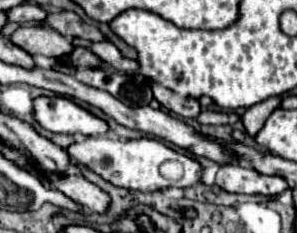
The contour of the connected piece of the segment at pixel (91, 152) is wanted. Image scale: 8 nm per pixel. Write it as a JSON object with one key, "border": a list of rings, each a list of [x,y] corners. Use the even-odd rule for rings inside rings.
{"border":[[[85,138],[83,142],[73,142],[67,148],[67,154],[71,154],[77,164],[93,170],[95,174],[99,174],[101,178],[109,180],[115,186],[121,188],[133,188],[133,190],[141,190],[141,192],[153,192],[153,190],[161,190],[161,188],[187,188],[193,184],[193,180],[197,178],[197,170],[201,168],[193,158],[165,146],[161,140],[155,138],[141,138],[141,140],[113,140],[113,138]],[[169,160],[177,160],[183,166],[183,176],[179,180],[167,180],[161,174],[161,164],[169,162]]]}

